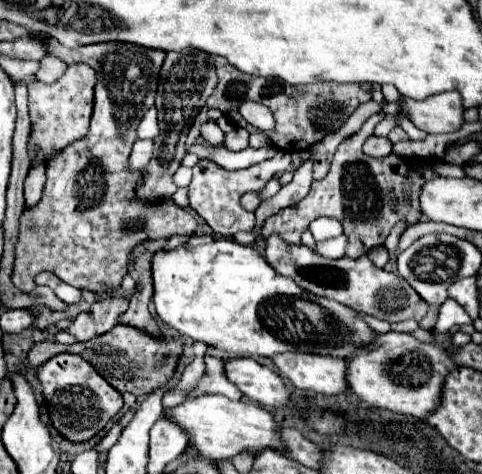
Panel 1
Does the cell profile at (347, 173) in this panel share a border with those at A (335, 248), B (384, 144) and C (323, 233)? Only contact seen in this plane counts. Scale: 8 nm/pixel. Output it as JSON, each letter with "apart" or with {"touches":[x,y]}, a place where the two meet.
{"A":{"touches":[347,243]},"B":{"touches":[369,154]},"C":{"touches":[329,216]}}

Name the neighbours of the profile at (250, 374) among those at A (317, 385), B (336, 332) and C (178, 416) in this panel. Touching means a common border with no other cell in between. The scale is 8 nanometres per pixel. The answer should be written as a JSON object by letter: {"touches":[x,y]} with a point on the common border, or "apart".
{"A":{"touches":[279,374]},"B":{"touches":[243,356]},"C":{"touches":[258,403]}}

